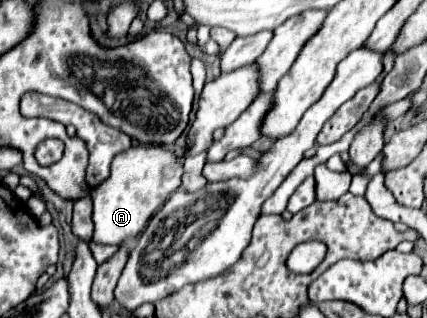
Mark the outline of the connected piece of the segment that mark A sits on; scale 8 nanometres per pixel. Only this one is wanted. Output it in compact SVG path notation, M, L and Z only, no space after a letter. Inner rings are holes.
M136 145L118 153L110 165L110 177L90 191L90 197L94 199L94 237L92 239L104 245L120 245L126 239L138 237L144 231L150 217L164 205L168 195L182 185L182 175L184 175L184 169L178 155L160 145Z

